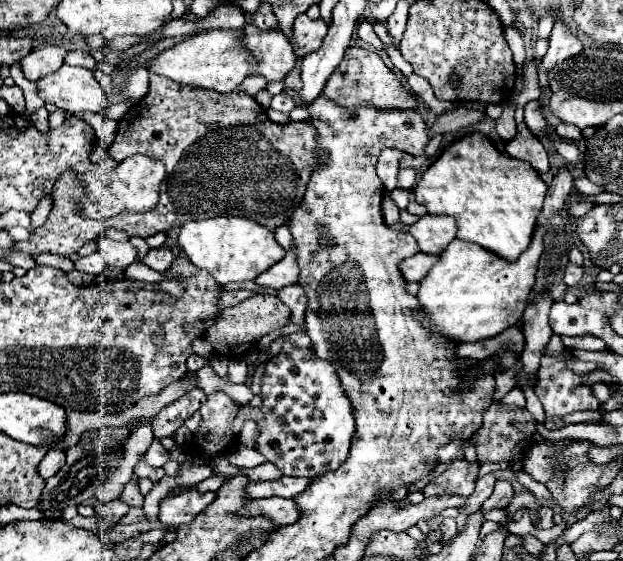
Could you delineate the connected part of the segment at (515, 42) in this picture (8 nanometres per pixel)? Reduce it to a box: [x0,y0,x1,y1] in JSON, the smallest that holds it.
[505,26,527,64]

